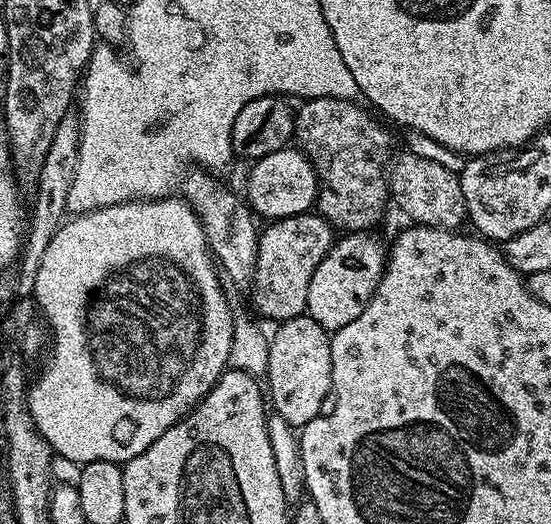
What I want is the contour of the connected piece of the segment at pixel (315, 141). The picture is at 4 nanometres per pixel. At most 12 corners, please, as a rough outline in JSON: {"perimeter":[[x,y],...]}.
{"perimeter":[[310,97],[294,141],[336,231],[390,205],[392,133],[356,101]]}

